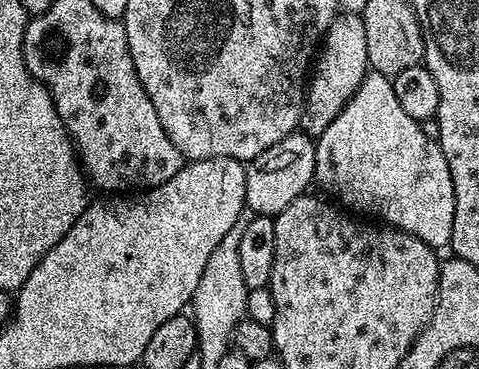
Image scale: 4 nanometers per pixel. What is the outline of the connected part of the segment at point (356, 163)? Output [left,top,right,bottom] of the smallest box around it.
[315,71,455,251]

